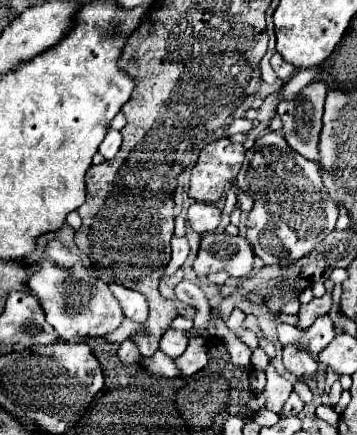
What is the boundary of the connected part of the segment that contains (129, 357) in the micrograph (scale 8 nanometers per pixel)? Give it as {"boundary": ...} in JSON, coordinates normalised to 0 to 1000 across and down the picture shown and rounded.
{"boundary":[[[359,782],[336,791],[328,818],[345,837],[387,834],[395,825],[384,798]]]}

